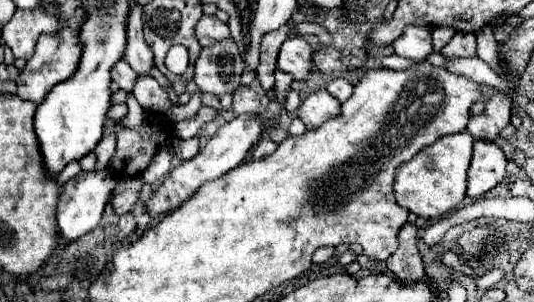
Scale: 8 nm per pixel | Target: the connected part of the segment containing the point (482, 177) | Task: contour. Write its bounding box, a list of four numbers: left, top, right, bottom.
[468,141,506,197]

